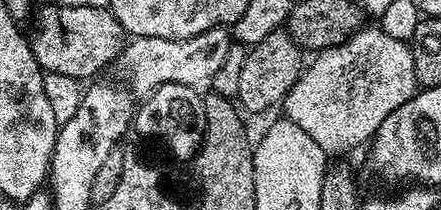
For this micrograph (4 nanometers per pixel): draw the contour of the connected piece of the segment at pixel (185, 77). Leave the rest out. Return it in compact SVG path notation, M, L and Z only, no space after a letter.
M224 27L209 28L209 32L201 32L192 38L137 38L132 37L123 47L121 63L123 70L127 73L125 79L132 95L146 96L152 94L161 84L185 84L186 86L202 87L202 82L207 82L210 78L215 78L219 74L219 69L227 62L227 57L231 54L231 44L233 38Z

